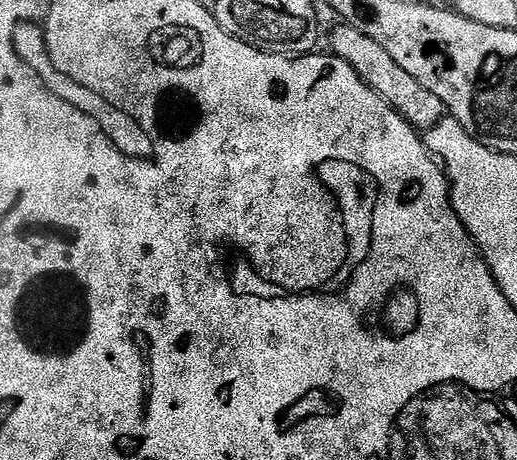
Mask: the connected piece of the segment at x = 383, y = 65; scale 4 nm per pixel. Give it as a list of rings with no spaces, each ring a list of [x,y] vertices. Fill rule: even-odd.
[[[340,22],[337,25],[328,36],[328,44],[332,47],[329,48],[331,55],[342,58],[342,62],[350,62],[358,78],[362,78],[362,82],[366,82],[366,86],[377,92],[395,112],[402,114],[406,122],[410,122],[417,130],[427,130],[446,119],[442,98],[430,94],[430,90],[426,90],[426,86],[418,82],[418,78],[406,74],[406,70],[402,70],[402,66],[398,66],[398,62],[394,62],[394,58],[390,58],[390,54],[386,54],[386,50],[382,50],[378,42],[374,42],[374,38],[366,38],[362,30],[354,30],[354,26],[349,24]]]

